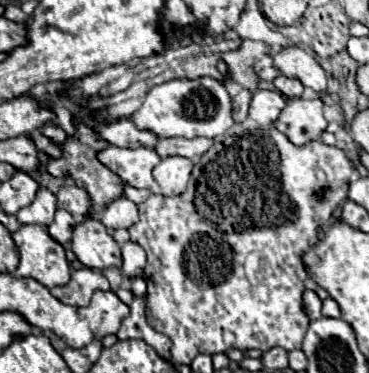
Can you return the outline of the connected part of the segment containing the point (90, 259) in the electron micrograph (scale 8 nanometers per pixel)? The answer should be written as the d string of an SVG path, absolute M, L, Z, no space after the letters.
M86 217L82 223L78 223L70 247L76 253L78 261L90 269L122 265L120 245L108 235L106 227L98 219Z

